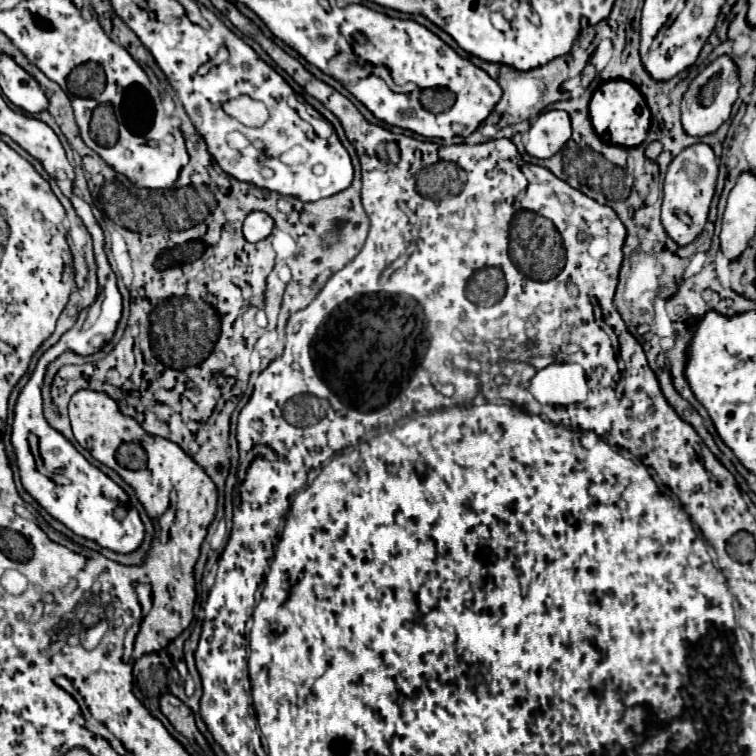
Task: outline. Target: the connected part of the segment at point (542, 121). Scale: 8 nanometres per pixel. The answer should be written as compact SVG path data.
M546 111L530 127L526 151L532 157L548 159L556 155L570 139L572 127L566 111Z

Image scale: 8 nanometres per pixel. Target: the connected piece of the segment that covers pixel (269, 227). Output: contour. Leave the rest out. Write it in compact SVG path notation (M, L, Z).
M262 211L250 213L244 221L244 237L250 243L266 239L268 235L272 235L272 231L274 231L274 221L270 215L266 215Z

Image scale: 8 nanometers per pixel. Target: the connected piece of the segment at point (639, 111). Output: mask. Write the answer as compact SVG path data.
M614 79L614 81L604 81L592 101L590 101L590 117L592 125L598 133L598 137L606 143L612 145L622 145L622 147L636 147L644 141L648 127L650 127L650 109L644 99L644 95L638 91L636 85L624 79Z

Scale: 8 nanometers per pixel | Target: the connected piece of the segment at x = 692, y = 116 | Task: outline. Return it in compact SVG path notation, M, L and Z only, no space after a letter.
M720 55L710 65L706 65L696 75L696 79L690 83L688 91L682 97L682 125L684 125L684 131L688 135L694 135L694 137L714 133L730 117L732 105L738 97L738 87L740 87L738 67L736 67L736 63L732 61L730 55Z

